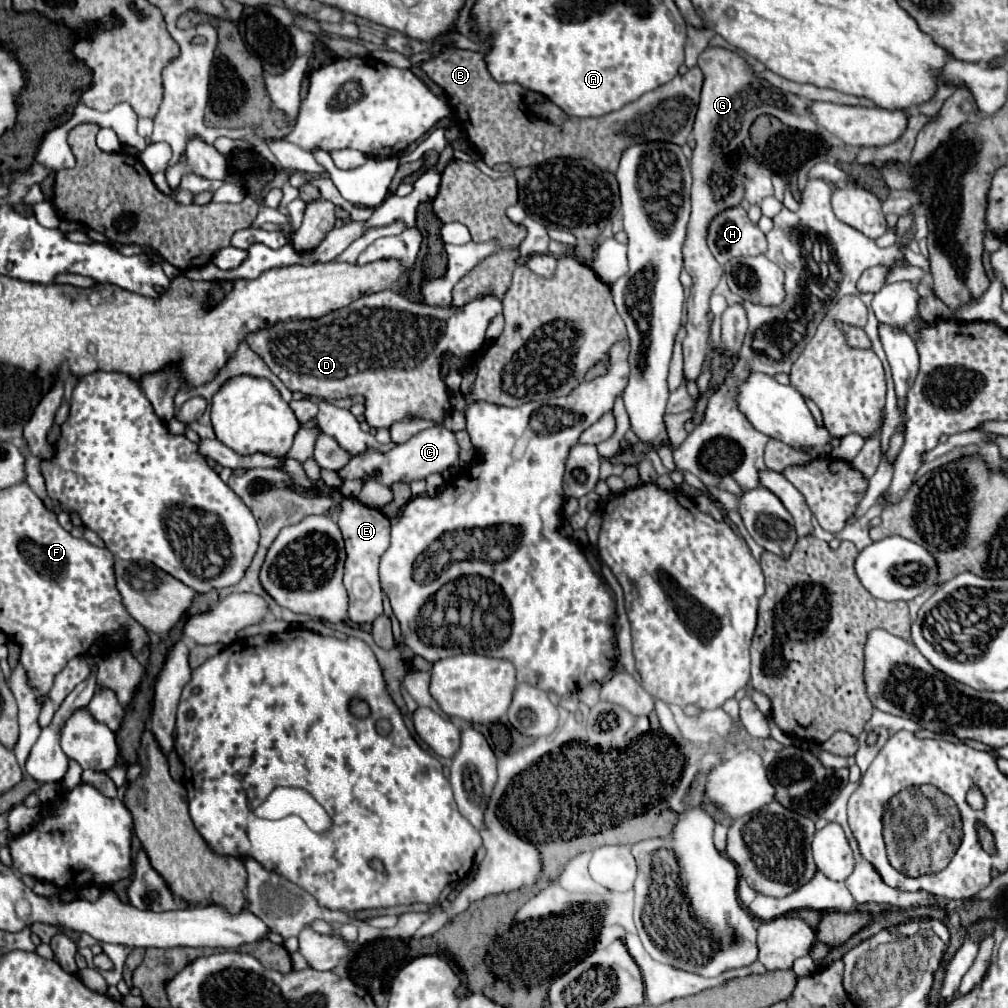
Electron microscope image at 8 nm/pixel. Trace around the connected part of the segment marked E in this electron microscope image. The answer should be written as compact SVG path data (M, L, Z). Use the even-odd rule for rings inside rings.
M343 497L339 503L337 525L345 539L345 577L343 583L349 593L349 619L357 625L371 625L379 615L383 615L383 591L379 583L379 559L389 545L391 523L383 511L363 505L355 497Z

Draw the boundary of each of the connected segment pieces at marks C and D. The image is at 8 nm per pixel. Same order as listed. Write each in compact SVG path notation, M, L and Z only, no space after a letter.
M429 427L419 431L417 435L413 435L407 443L393 447L391 451L379 453L369 449L367 453L359 453L351 459L351 463L341 469L341 477L343 479L375 479L387 487L391 487L397 481L417 481L417 479L425 479L431 473L443 473L445 469L449 469L451 465L455 465L459 461L459 445L455 439L455 433L445 429L445 427Z
M383 291L361 297L321 319L273 325L247 337L247 345L291 391L319 399L363 395L371 429L391 429L397 421L415 419L443 425L451 411L443 361L449 355L471 357L481 351L487 325L499 313L501 301L487 295L465 307L439 309Z

